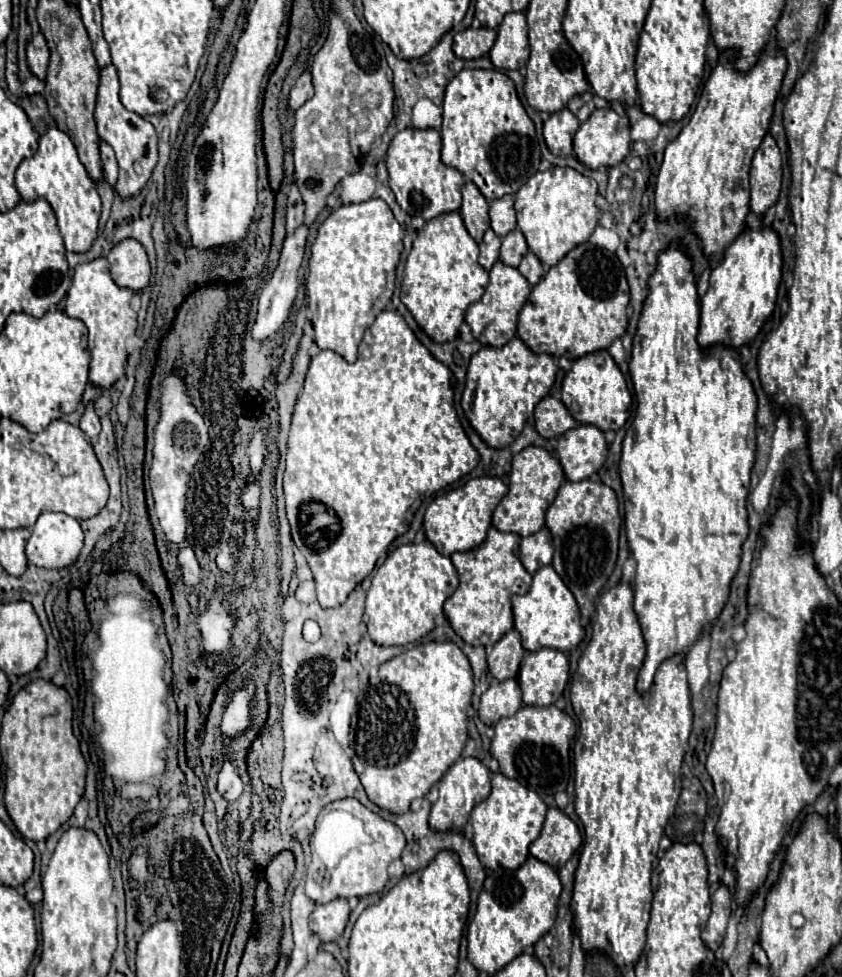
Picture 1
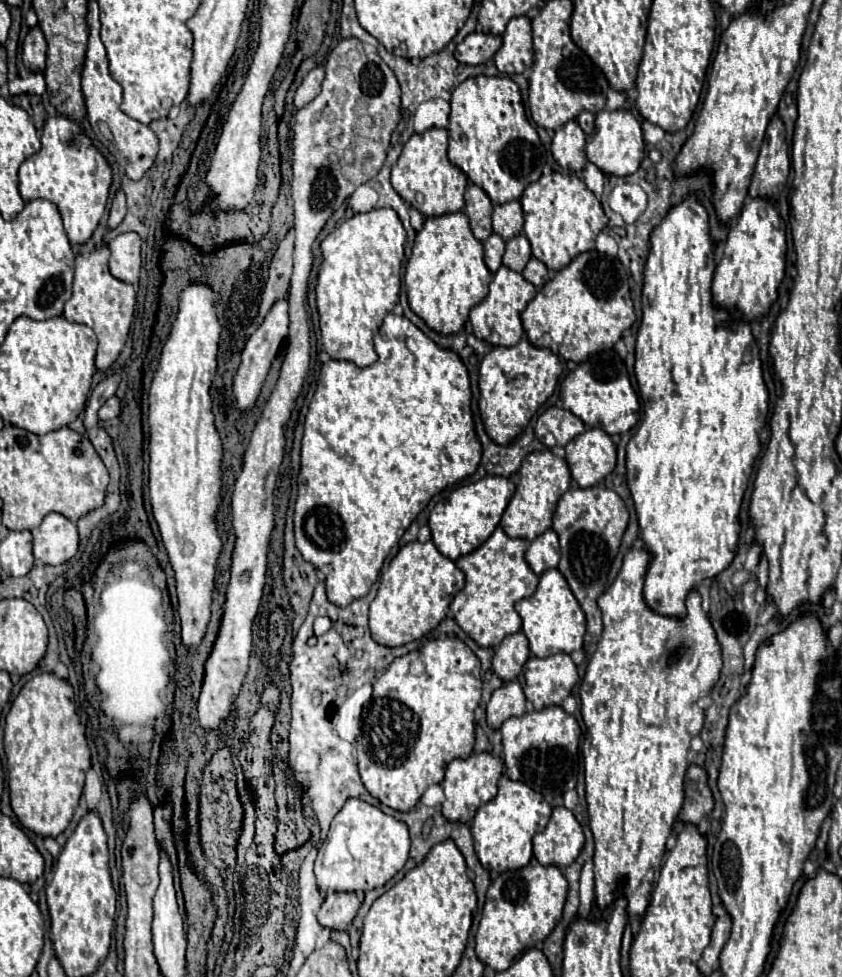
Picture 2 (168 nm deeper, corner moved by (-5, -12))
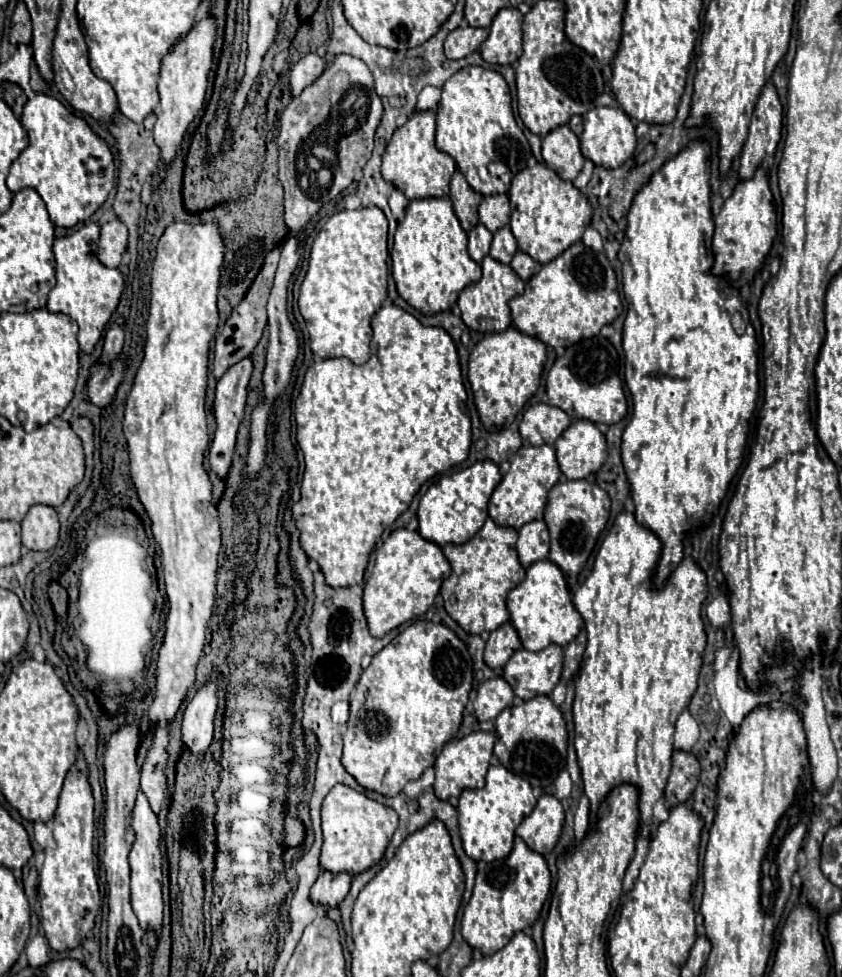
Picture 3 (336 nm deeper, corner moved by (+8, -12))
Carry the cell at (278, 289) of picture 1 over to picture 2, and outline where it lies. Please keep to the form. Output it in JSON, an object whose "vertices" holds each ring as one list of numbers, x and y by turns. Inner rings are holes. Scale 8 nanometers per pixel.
{"vertices":[[286,299,276,303,270,313,266,315,264,323,258,327,258,331,248,339,244,351,242,351,242,357,240,357,240,367,234,375,234,383,232,383,232,391,234,391,234,399,236,399,236,409,242,409,242,411,248,411,254,407,258,395,260,395,260,389,262,389,262,383,266,379,266,373,278,353,278,347,282,343,282,339,286,337,288,333,288,303]]}

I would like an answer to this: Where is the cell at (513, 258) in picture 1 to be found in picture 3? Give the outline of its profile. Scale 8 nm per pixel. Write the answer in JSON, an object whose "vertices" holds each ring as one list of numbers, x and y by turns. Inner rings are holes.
{"vertices":[[509,227,499,229,499,231,493,235,493,243,491,243,489,255,491,255,493,259,497,259,497,261,509,265,515,253,517,253,517,241,515,241,511,229,509,229]]}

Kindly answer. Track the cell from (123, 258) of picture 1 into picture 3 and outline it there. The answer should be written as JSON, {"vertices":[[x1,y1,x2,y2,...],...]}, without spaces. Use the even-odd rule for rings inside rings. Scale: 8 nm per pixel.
{"vertices":[[113,219,101,225,101,241,99,241,99,261,105,267,119,267,121,257,127,249,127,227]]}

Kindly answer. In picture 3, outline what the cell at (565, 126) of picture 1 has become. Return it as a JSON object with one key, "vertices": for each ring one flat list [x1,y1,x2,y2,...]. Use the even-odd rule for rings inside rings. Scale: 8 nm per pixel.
{"vertices":[[559,125,543,137,543,159,549,169,553,169,561,179,573,181,585,159,579,151,579,139,567,125]]}

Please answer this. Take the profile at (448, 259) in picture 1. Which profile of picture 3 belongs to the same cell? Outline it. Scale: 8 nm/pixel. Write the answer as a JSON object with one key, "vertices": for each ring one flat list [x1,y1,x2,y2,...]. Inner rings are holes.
{"vertices":[[429,197,409,203,405,219,399,221,395,233,391,273,397,293,423,315,449,311,461,291,481,279,481,267,467,253,467,233,461,229,447,197]]}

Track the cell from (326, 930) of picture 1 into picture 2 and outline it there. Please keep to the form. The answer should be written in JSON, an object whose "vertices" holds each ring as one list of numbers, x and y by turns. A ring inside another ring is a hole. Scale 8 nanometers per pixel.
{"vertices":[[326,893,326,901,322,903,318,913,318,921,324,927,344,931,358,913,358,907,360,899,356,893]]}

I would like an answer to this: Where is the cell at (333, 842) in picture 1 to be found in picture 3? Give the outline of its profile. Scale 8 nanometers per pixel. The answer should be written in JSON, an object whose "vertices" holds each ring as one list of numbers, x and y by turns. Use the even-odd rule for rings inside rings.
{"vertices":[[335,785,321,807,321,827,323,827,323,847,321,847,321,869,331,873,347,871,357,875,377,865,397,829,397,813,393,809,369,799,363,793,353,791,347,785]]}

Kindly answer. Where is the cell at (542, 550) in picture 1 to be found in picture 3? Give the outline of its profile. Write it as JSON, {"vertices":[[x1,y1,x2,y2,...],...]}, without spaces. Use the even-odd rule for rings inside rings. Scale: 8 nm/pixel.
{"vertices":[[531,521,519,529,517,555,521,565,527,569,531,563,547,559,549,555,549,533,545,521]]}

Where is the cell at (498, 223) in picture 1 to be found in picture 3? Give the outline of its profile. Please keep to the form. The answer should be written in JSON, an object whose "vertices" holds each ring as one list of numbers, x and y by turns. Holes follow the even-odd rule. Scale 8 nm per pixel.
{"vertices":[[507,195,483,197,479,205,479,219,491,233,505,227,509,223,509,217,511,217,511,205]]}

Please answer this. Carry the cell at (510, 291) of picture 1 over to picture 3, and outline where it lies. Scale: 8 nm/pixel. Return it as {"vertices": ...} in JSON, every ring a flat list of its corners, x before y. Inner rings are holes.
{"vertices":[[485,257,485,261,481,263,483,269,483,277,479,279,479,283,467,287,461,295,459,295,459,309,461,309,461,317,465,321,465,325,469,329,475,329,479,333,501,333,511,325,511,315,509,315,509,301,511,297,517,297,523,293,523,281,517,279,515,287,503,287,501,285,501,277,503,273,513,273,513,269,509,265,501,265,499,261,493,261,493,257]]}

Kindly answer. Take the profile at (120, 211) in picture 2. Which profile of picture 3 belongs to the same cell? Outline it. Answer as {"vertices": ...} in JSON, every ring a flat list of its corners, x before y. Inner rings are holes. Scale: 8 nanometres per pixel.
{"vertices":[[87,223,73,235,57,239,53,245,55,261,57,261,57,285,49,291,47,309,51,313,65,313,79,325,79,345,81,353,93,353,95,345,103,337,103,329,109,323,111,315,117,309,121,291,123,291,123,275,119,269,109,269,101,265,97,259,97,243,99,243,99,223]]}

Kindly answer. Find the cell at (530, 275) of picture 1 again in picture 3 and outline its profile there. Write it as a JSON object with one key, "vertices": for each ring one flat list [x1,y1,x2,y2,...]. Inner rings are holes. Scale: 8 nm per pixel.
{"vertices":[[517,251,509,265,521,277,521,281,529,281,529,277,533,277,533,273,537,273,537,263,523,251]]}

